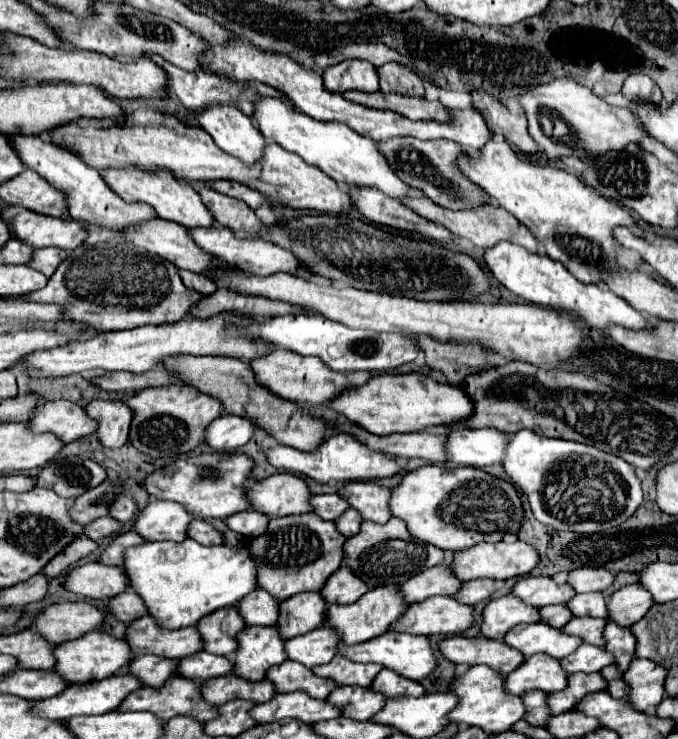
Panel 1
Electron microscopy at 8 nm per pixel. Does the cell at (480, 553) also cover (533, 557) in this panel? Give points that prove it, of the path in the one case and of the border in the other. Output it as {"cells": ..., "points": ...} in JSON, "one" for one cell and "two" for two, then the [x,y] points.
{"cells":"one","points":[[506,558]]}

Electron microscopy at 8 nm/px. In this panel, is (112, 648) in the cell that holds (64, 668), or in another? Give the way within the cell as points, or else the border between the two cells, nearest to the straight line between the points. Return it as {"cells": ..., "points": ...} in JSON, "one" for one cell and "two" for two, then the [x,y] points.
{"cells":"one","points":[[78,664],[86,658]]}

